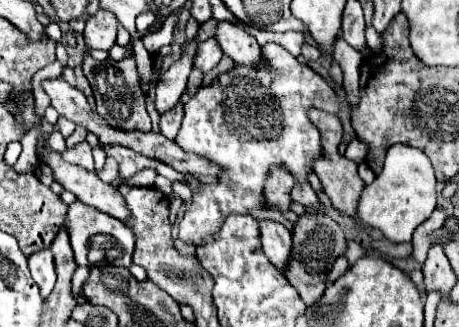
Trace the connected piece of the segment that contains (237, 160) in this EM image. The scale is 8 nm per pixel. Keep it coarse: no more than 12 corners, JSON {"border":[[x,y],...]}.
{"border":[[282,45],[184,105],[176,143],[218,165],[178,235],[194,247],[228,215],[262,211],[284,167],[322,157],[310,109],[338,93]]}

